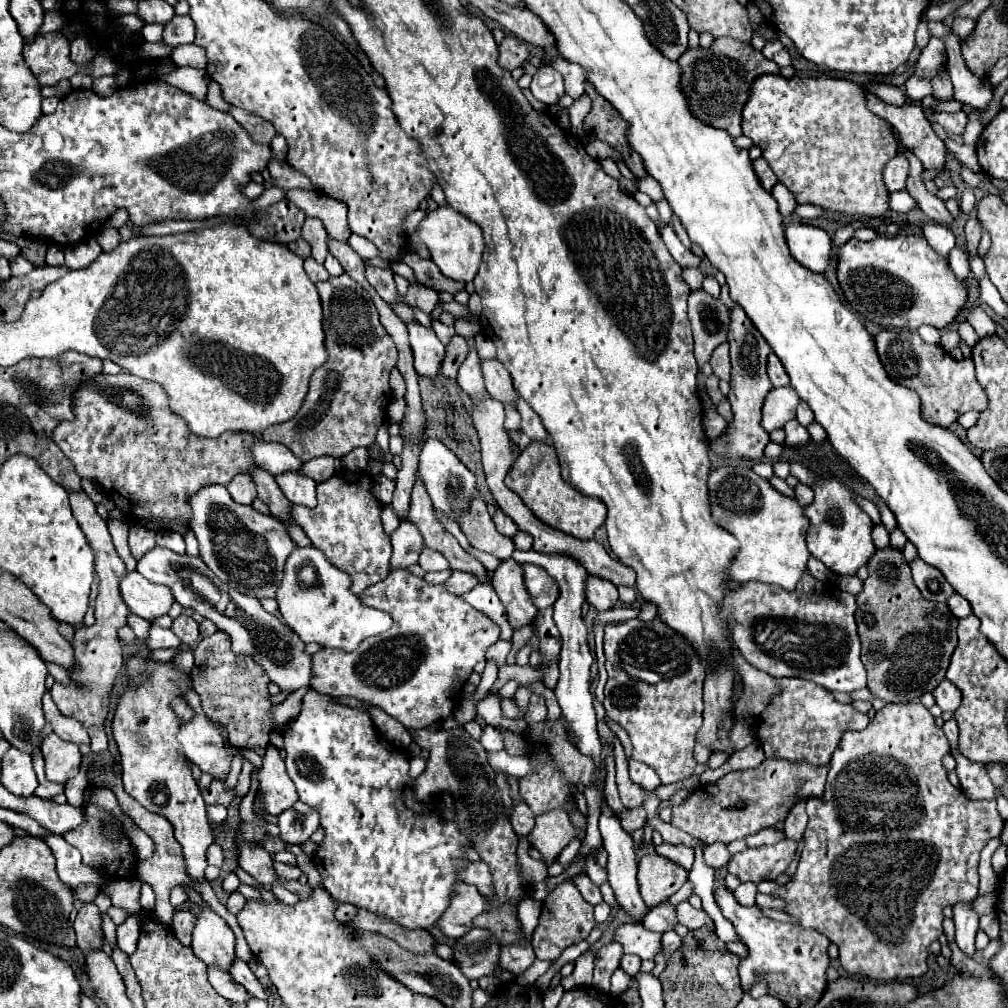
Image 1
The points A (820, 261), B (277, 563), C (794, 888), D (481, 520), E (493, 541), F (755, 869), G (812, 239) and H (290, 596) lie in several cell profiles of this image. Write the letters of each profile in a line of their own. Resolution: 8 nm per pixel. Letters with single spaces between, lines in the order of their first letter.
A G
B
C
D E
F
H

